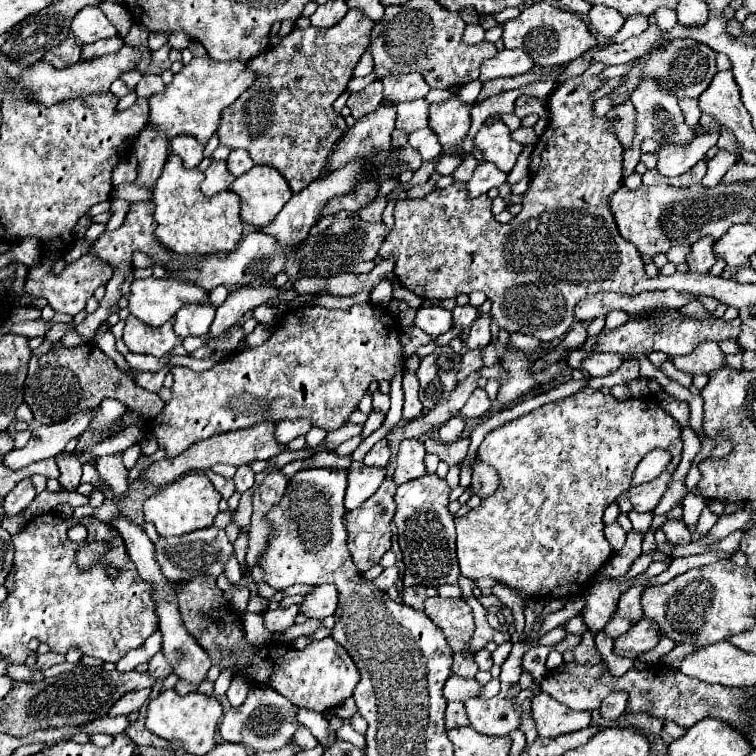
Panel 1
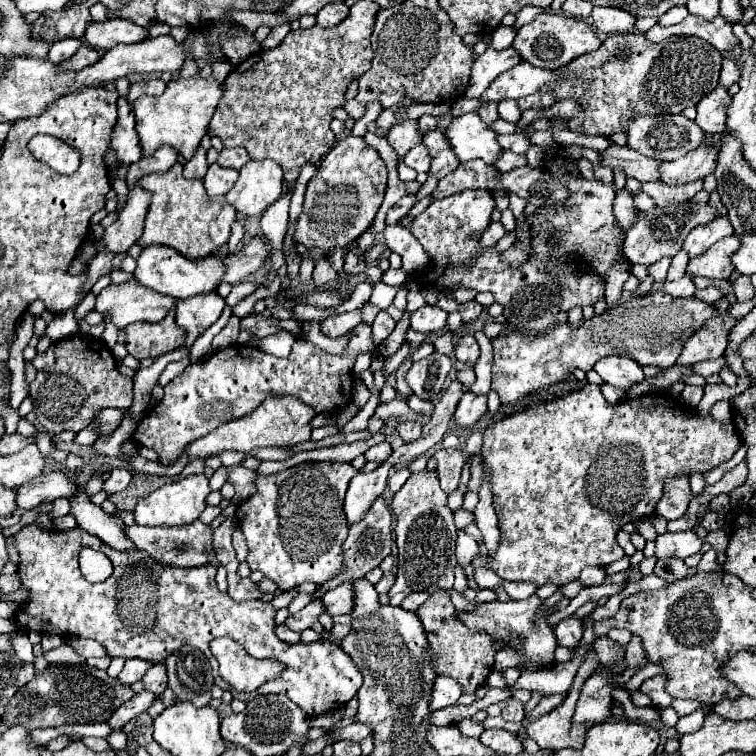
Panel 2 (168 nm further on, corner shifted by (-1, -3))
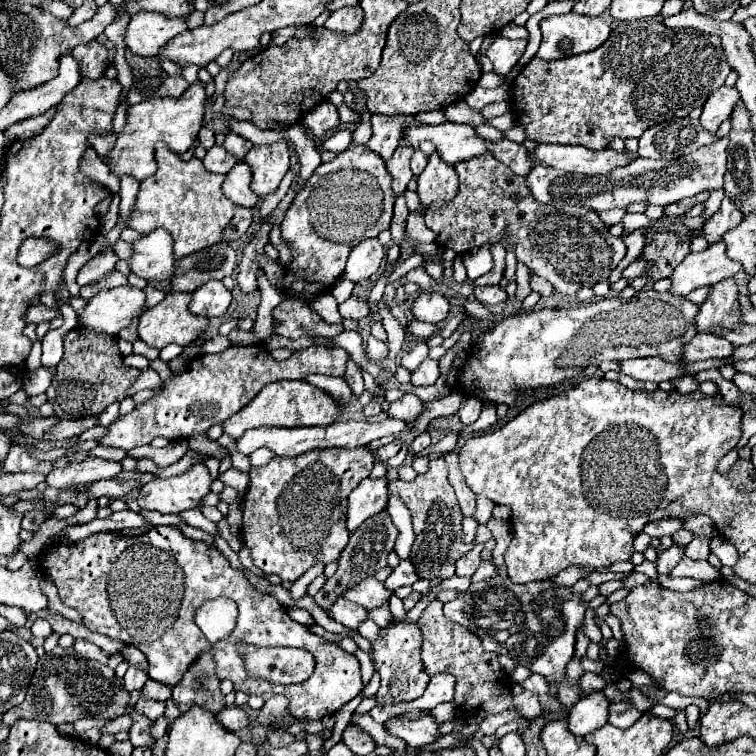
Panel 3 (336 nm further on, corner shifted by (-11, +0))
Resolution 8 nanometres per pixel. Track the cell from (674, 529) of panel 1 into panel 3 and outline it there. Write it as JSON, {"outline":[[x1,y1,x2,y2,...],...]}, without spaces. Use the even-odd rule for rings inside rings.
{"outline":[[672,545,664,553,660,553,656,559,658,575,670,575,670,571,676,567,676,563,682,559,682,555,684,555,684,551,678,545]]}

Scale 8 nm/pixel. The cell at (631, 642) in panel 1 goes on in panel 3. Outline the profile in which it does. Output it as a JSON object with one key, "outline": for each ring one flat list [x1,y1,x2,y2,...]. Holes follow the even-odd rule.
{"outline":[[596,691,580,699,568,713,568,729,572,735,588,735,602,725,606,725,608,719,608,705,610,701,604,697,604,693]]}

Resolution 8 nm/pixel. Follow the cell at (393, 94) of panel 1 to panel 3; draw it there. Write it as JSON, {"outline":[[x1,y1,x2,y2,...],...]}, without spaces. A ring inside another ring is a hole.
{"outline":[[372,115,370,117,372,123,372,137,368,141,368,149,372,149,374,153,378,153,384,163,388,163,400,143,400,131,408,125,414,123,412,115,406,117,386,117,386,115]]}

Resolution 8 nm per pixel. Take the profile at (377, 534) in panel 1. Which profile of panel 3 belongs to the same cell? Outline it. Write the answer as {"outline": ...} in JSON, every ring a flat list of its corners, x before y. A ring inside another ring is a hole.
{"outline":[[378,513,370,519,366,519,354,533,350,533,350,541,344,547,344,551,340,553,338,559,338,571,326,581,326,585,314,595,314,601,328,613,332,603,348,589,352,589,354,585,358,585,360,581,372,577,376,571,380,571,382,567,386,567,386,557,388,553,394,549,394,541,398,537,398,529,394,527,392,519,386,513]]}

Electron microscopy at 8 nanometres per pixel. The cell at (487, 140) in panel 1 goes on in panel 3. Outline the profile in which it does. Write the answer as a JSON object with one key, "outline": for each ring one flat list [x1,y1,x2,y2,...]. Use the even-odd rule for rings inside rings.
{"outline":[[440,123,440,125,410,125,402,131,402,143,416,149,418,143,432,141,436,153,446,163,458,163,486,153,486,143,474,133,474,127,464,123]]}

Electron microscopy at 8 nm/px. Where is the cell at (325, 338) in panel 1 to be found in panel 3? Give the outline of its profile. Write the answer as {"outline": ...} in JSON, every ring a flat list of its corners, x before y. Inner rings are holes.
{"outline":[[230,345,222,353,200,355,184,373,172,375,162,385,162,391,156,397,136,405,128,415,118,415,108,425,108,433,98,439,98,443,104,447,134,449,138,445,148,445,156,437,174,441,188,439,196,433,206,433,212,425,224,423,228,417,246,407,266,383,280,379,306,379,306,375,310,373,344,377,347,357,348,353,344,349,308,347,304,351,292,353,292,357,286,361,274,361,270,353,260,345]]}

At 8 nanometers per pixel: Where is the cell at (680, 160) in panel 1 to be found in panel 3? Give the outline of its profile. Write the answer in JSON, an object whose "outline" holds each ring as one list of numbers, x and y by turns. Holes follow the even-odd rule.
{"outline":[[538,145,532,151,538,165,580,175,606,175,608,171,630,163,634,153,616,153,614,149,588,151,580,145]]}

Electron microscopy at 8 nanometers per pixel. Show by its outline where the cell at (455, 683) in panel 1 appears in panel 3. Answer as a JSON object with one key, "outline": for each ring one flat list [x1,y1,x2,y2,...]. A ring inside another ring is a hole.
{"outline":[[448,673,432,675,426,691,418,699,398,703,398,705,390,705,390,707,376,707,376,711,380,711,378,717,394,717,394,715,408,713,408,711,430,711,440,703,452,701,454,683,456,683,456,679,452,679,452,675,448,675]]}

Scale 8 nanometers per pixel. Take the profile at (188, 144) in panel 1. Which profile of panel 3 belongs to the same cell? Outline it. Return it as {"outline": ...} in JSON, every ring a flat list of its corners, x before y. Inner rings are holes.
{"outline":[[214,145,212,149,208,149,206,157,204,157,204,167,212,173,228,173,236,163,238,163,238,159,220,145]]}

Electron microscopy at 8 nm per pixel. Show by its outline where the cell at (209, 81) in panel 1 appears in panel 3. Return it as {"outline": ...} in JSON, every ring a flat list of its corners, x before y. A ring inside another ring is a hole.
{"outline":[[198,81,188,87,188,91,180,99,148,99,138,105,128,107,128,117,124,129,116,135,116,143,108,153,108,169,116,177,130,175,136,181,144,181,156,171,154,159,154,143,166,143,174,153,184,153,196,141,198,131,202,129,202,117,208,95,204,93,204,85]]}

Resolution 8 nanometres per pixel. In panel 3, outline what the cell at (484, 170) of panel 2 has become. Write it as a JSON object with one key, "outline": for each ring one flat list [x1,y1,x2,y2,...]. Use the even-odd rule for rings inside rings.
{"outline":[[490,153,454,165,460,179,460,191,444,211,428,211,426,225,434,231,436,243,458,255,488,243,504,243,506,251,514,251,536,275,544,277,562,295,576,295,580,287,596,285,604,269,614,269,626,255,620,237,608,233,606,223,596,211,580,205,556,209,540,205,532,197,526,179,516,177,510,167,496,161]]}

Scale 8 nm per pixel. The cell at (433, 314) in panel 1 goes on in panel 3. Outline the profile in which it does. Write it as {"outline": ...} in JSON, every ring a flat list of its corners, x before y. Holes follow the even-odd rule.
{"outline":[[422,291,412,303,412,313,416,319,426,323,440,323,448,317,448,299,436,291]]}

